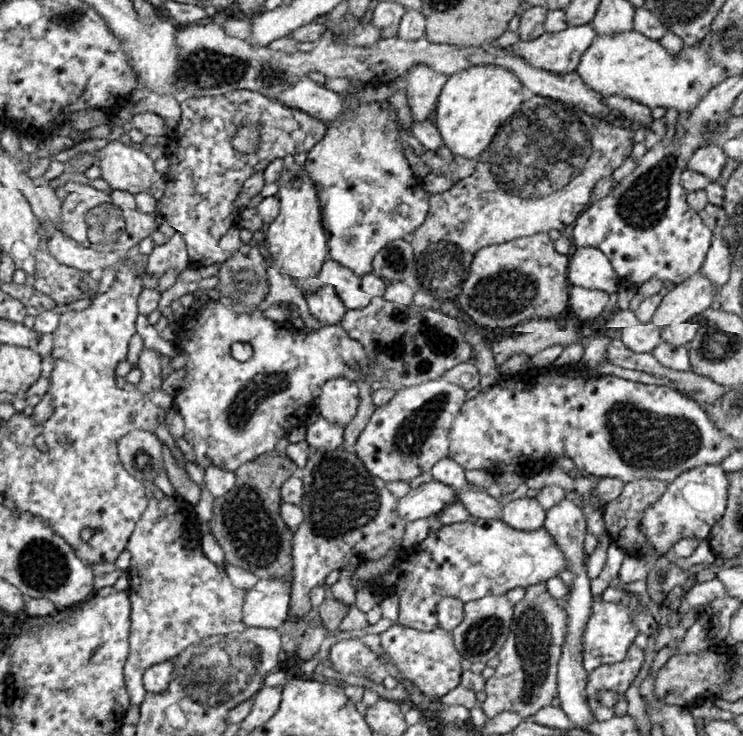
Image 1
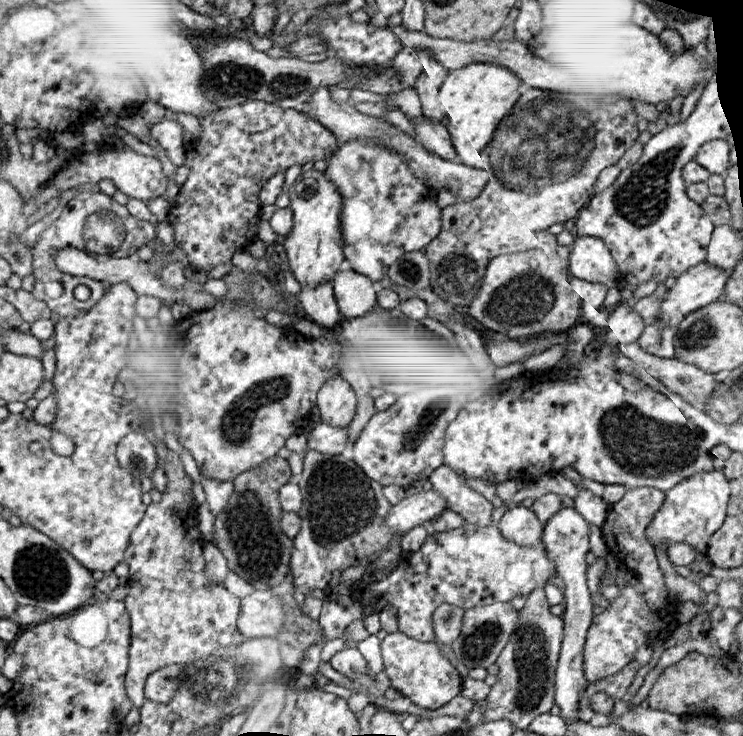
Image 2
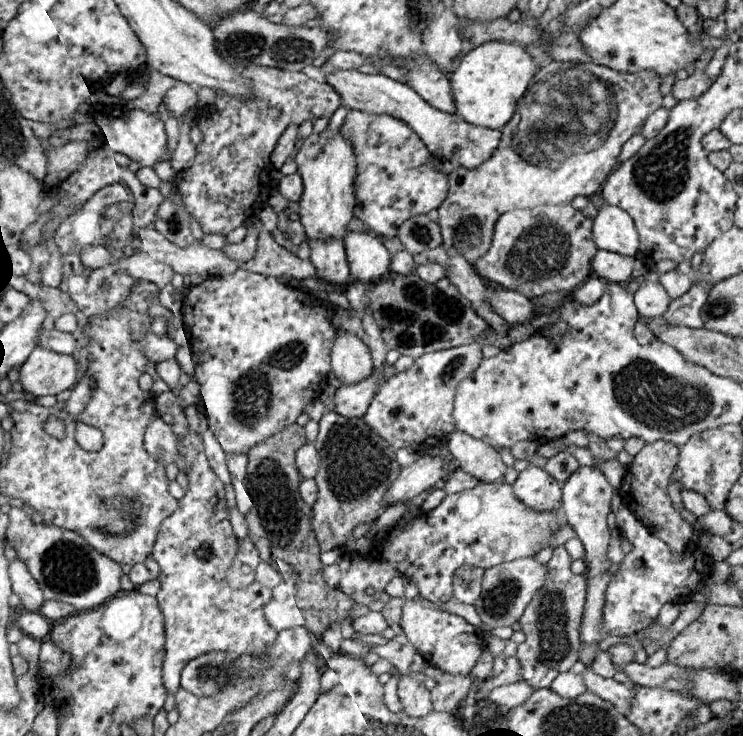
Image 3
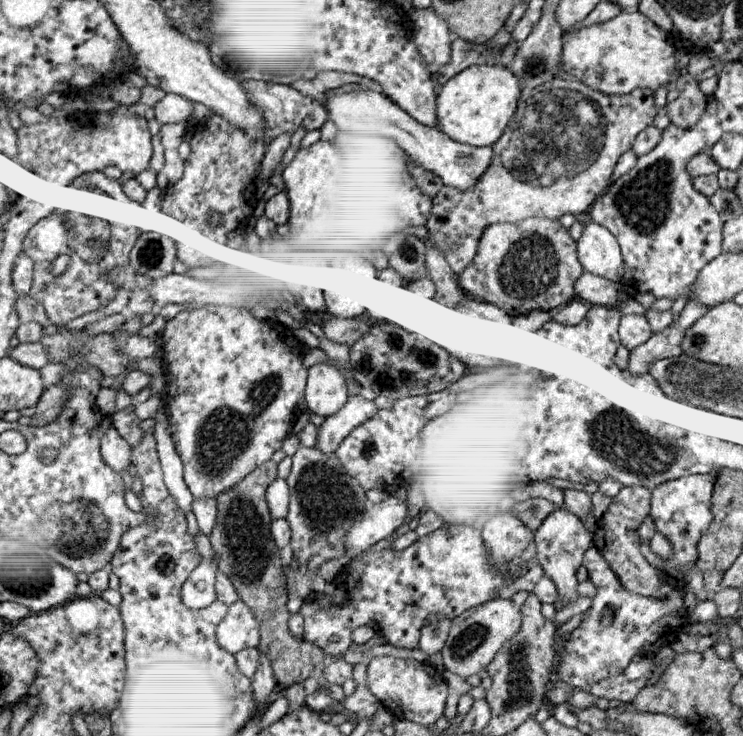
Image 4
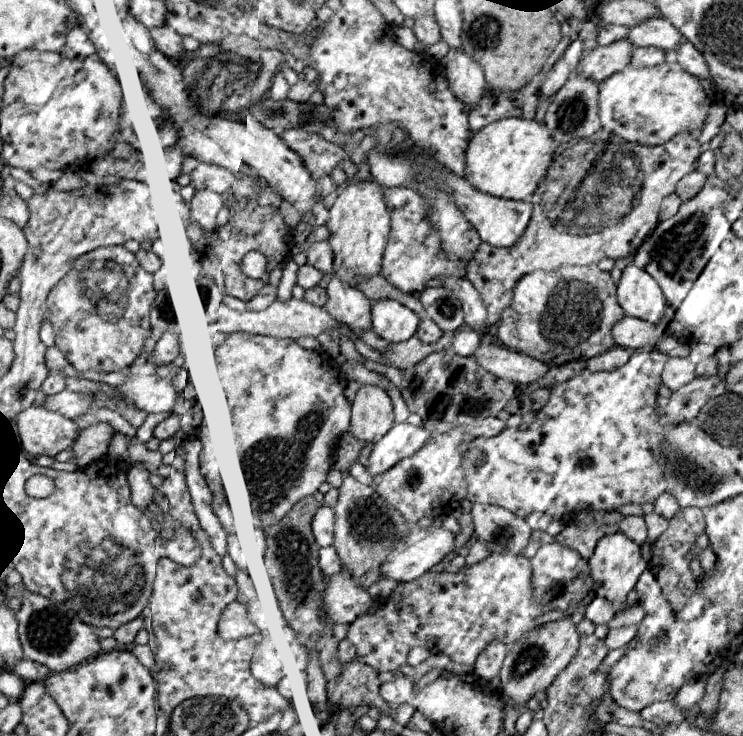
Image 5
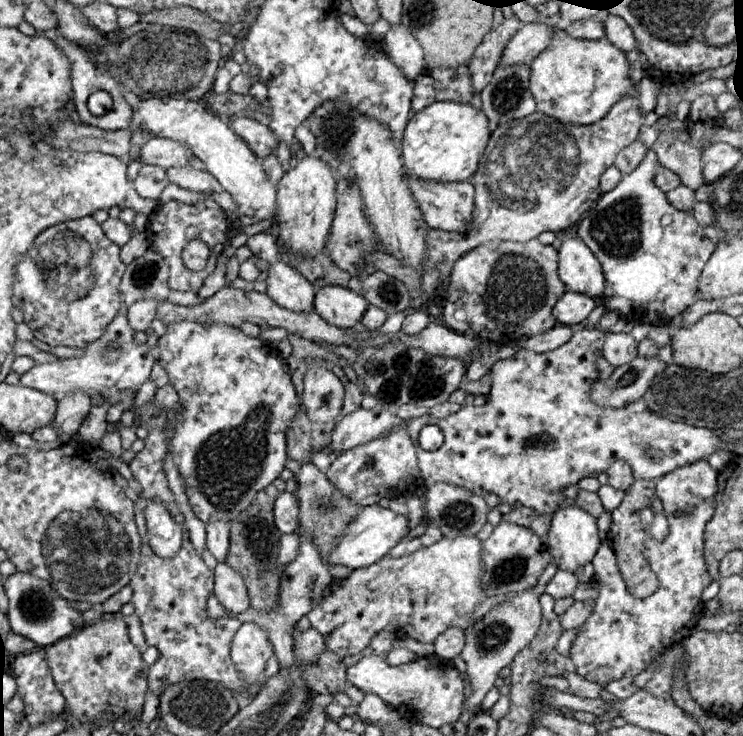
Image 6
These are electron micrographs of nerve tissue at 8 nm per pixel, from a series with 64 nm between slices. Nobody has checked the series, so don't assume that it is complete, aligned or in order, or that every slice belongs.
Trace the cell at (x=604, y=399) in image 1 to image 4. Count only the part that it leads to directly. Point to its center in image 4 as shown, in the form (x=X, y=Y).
(x=554, y=417)

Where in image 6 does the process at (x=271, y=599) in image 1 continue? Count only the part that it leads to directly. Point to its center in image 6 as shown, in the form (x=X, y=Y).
(x=253, y=648)

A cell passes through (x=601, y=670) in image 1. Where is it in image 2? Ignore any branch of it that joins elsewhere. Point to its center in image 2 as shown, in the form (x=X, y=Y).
(x=616, y=686)

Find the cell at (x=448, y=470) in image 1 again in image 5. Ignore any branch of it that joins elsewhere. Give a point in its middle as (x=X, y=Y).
(x=504, y=533)

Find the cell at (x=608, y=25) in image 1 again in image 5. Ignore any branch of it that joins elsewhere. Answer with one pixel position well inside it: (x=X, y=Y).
(x=657, y=33)

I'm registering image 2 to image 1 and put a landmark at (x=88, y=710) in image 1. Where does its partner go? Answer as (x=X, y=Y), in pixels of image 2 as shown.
(x=87, y=717)

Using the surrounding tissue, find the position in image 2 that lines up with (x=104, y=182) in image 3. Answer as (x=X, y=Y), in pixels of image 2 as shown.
(x=83, y=189)

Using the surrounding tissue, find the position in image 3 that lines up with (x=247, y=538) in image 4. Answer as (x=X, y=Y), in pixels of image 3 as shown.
(x=277, y=498)

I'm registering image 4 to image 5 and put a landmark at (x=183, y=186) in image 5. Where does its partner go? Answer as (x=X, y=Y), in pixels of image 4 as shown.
(x=148, y=118)

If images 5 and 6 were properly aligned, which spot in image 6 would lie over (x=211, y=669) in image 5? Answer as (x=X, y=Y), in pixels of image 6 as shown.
(x=193, y=656)

